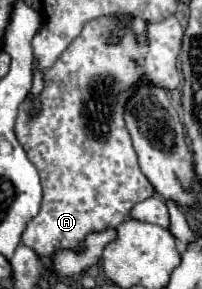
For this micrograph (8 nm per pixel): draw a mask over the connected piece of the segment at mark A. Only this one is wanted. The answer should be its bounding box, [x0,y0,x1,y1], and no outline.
[16,16,184,268]

